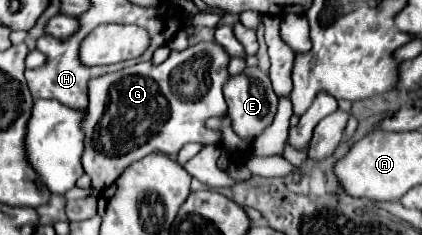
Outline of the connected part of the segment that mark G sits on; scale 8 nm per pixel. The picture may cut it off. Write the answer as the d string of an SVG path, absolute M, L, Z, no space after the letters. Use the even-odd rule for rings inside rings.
M199 42L185 50L171 50L169 58L161 64L153 62L139 62L135 66L123 68L113 74L103 74L89 82L89 106L87 118L83 124L85 130L85 154L83 154L83 168L91 176L91 184L101 192L111 186L119 174L131 166L133 162L141 160L151 152L163 154L177 154L187 142L199 144L219 144L221 134L219 130L211 132L203 126L209 116L223 118L227 114L227 104L223 98L223 86L229 78L229 54L217 42ZM159 92L169 102L169 118L159 118Z

